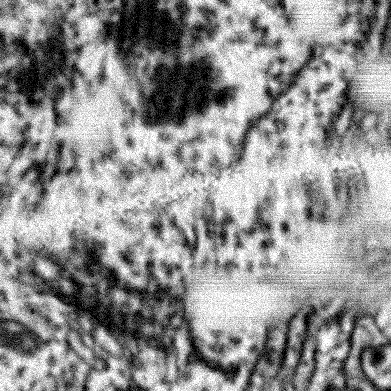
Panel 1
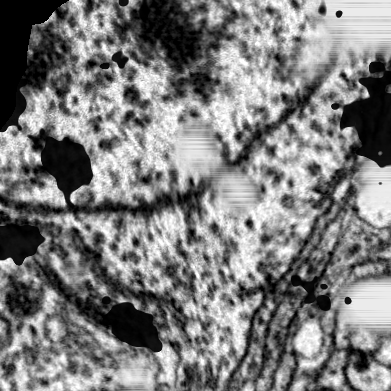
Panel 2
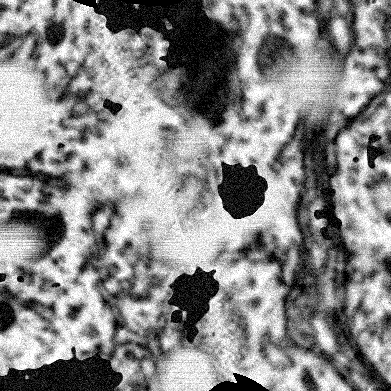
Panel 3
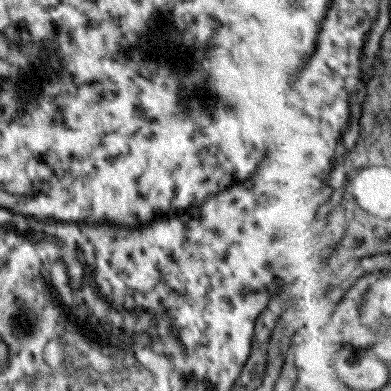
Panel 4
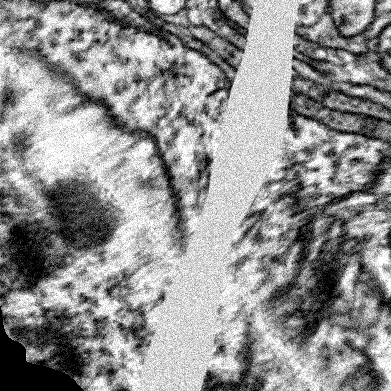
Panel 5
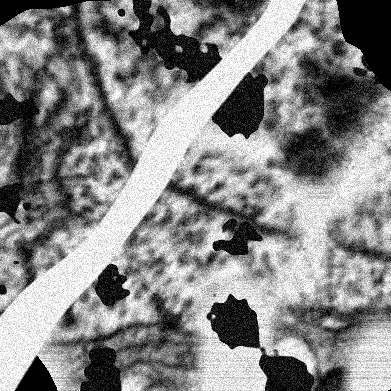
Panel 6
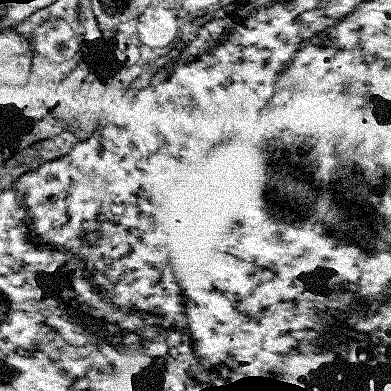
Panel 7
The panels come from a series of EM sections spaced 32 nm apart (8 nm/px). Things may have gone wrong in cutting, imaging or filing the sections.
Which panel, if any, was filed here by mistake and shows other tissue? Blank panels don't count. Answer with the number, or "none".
3

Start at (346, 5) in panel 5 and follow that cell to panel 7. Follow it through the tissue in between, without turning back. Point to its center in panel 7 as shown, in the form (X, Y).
(7, 54)

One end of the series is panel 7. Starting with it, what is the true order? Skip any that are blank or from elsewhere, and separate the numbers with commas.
7, 5, 1, 6, 4, 2

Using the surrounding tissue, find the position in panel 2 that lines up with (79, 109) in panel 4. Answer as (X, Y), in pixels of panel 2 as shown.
(76, 92)

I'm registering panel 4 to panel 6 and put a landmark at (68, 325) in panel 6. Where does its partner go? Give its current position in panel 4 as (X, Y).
(217, 390)

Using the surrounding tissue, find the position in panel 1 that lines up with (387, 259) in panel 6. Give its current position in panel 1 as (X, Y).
(314, 55)

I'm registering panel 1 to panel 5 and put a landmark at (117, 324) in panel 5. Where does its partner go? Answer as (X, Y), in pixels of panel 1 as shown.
(64, 139)

